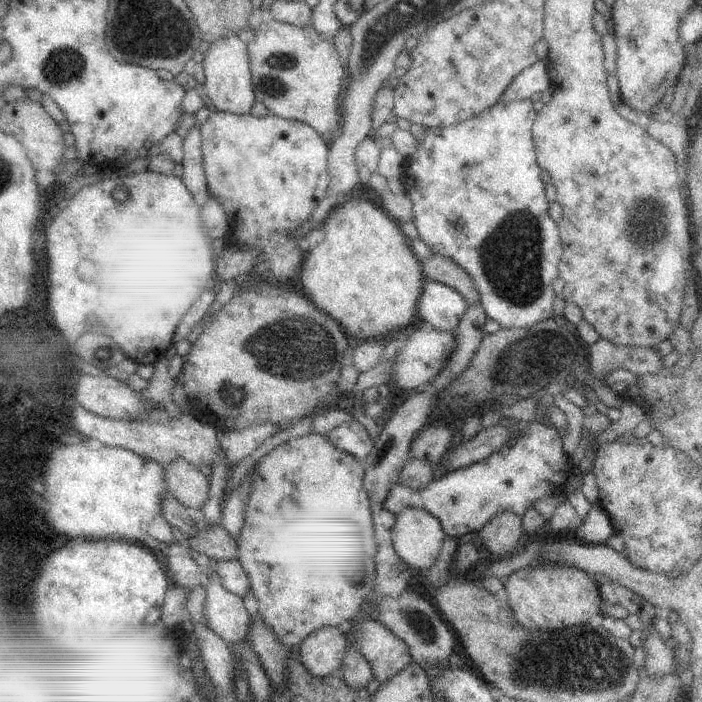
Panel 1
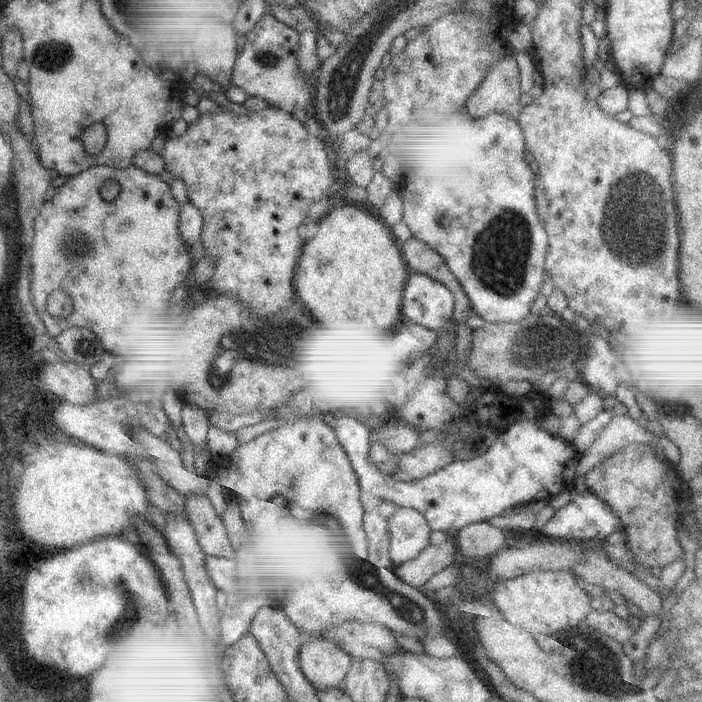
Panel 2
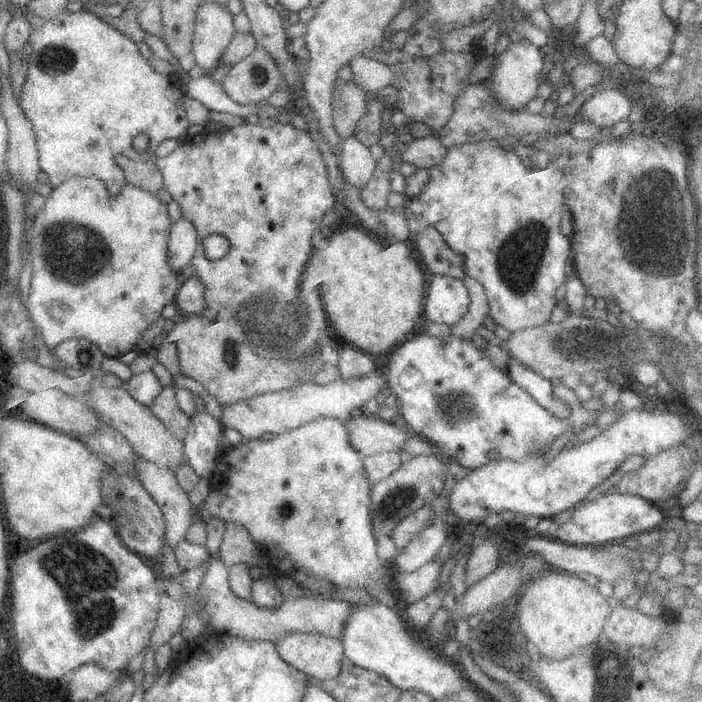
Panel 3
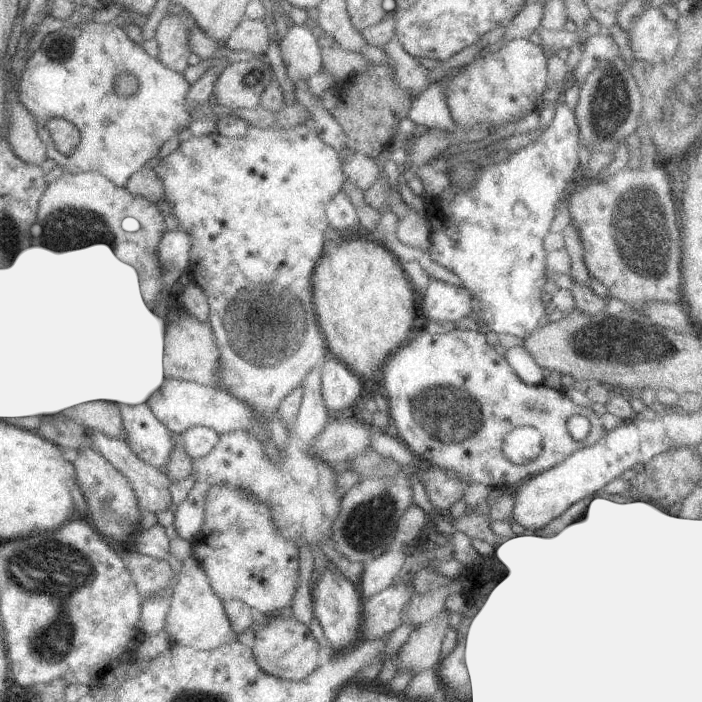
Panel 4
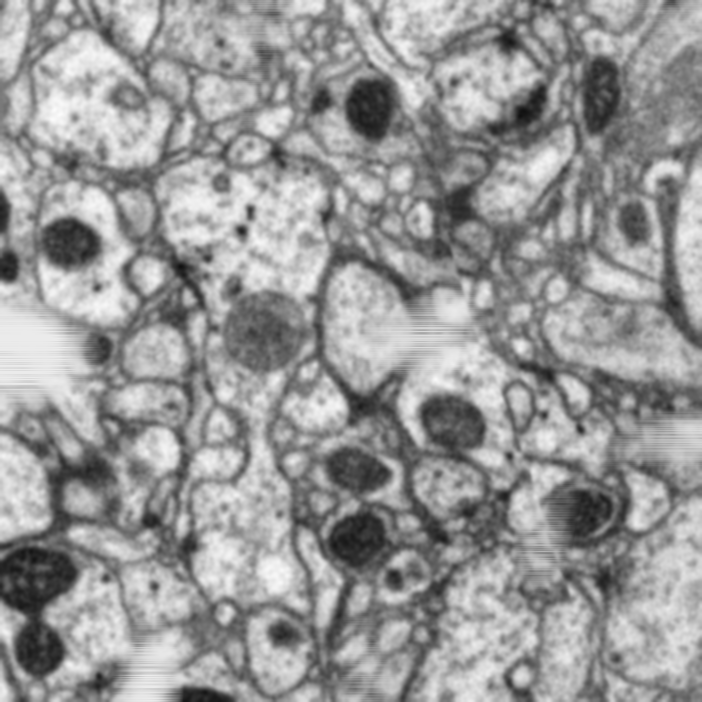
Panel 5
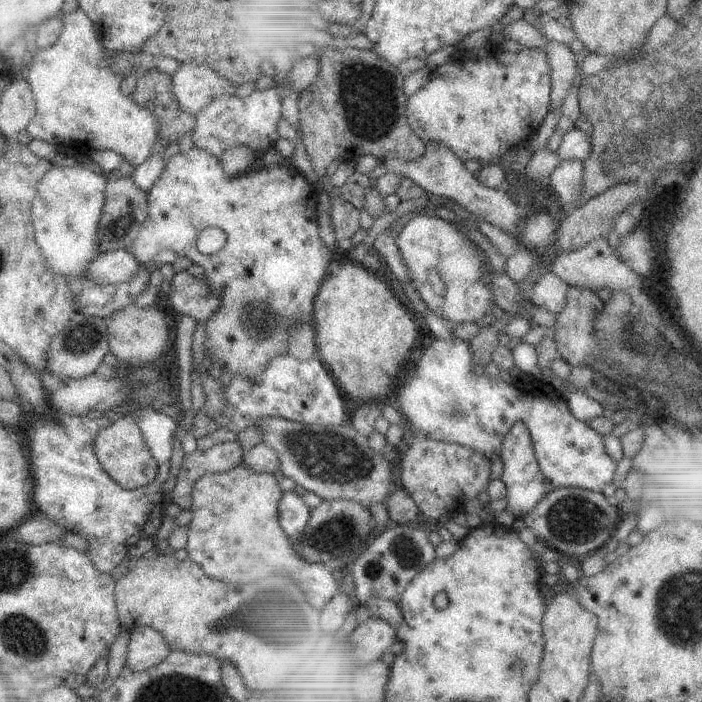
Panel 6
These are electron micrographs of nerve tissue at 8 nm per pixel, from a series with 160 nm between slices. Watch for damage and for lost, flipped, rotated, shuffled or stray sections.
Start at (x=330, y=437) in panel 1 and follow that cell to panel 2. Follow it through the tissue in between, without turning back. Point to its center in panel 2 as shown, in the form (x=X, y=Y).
(x=524, y=464)

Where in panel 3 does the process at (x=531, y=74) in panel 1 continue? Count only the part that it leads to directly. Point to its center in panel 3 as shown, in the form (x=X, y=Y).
(x=475, y=118)

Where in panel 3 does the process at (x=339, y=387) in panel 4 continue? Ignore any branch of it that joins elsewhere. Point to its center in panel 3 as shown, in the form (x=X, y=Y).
(x=352, y=363)

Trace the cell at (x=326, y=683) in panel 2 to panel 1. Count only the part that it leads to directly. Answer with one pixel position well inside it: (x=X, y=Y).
(x=321, y=653)

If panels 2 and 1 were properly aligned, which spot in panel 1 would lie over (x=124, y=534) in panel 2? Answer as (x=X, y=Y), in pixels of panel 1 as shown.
(x=112, y=529)

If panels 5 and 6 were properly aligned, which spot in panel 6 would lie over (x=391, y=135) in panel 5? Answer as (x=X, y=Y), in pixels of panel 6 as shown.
(x=389, y=126)

